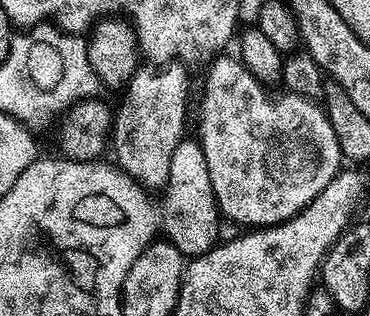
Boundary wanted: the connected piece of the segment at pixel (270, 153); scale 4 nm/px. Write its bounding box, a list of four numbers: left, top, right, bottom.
[198,54,342,226]

